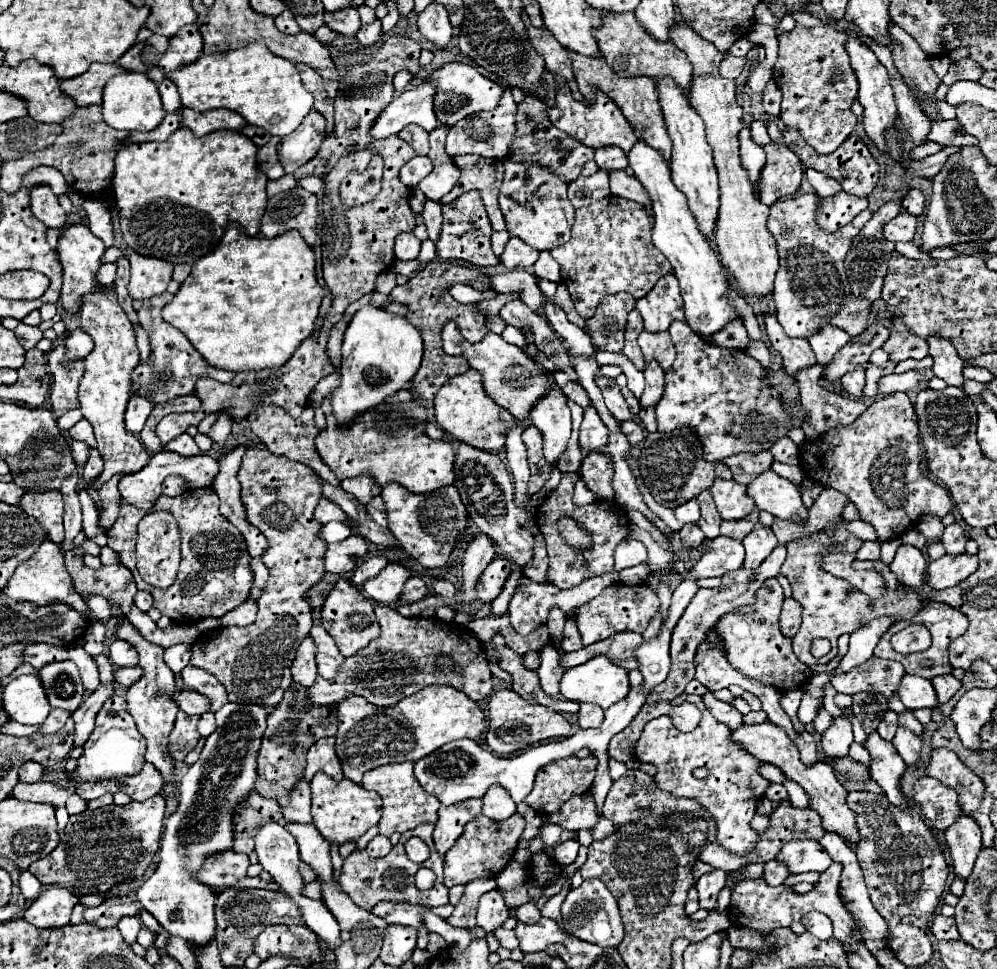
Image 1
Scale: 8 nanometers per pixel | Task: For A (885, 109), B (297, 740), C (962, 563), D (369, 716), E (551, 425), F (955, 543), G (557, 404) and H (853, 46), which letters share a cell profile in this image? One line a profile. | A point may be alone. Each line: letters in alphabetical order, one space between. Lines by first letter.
A H
B
C
D
E G
F

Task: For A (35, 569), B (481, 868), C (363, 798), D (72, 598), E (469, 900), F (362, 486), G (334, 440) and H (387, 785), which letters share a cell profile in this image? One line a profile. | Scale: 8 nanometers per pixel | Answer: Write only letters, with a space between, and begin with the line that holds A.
A D
B
C
E
F
G
H

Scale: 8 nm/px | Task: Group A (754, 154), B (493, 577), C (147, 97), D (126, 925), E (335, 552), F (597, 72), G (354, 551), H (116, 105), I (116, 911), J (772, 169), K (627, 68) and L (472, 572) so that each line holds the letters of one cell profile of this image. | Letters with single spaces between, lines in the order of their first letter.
A
B
C H
D
E G
F
I
J
K
L

